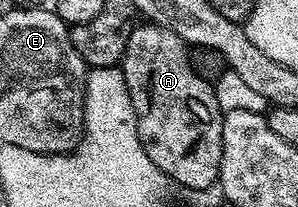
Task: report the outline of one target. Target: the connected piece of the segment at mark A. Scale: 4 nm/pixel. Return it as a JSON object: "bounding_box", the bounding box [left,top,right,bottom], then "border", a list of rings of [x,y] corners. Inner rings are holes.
{"bounding_box":[121,24,224,191],"border":[[[136,24],[129,35],[121,68],[133,103],[139,138],[149,159],[153,159],[156,167],[166,173],[174,184],[176,181],[177,184],[191,189],[190,191],[212,188],[218,182],[221,167],[224,111],[218,106],[214,84],[196,75],[191,65],[189,45],[164,26]]]}

